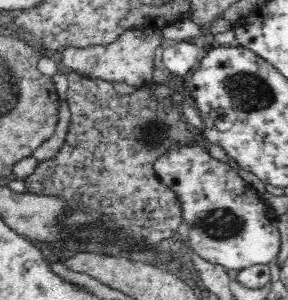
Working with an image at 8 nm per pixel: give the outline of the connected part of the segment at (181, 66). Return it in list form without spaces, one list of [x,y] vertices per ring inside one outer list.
[[[188,40],[171,45],[162,52],[162,62],[174,77],[185,78],[202,58],[204,49],[200,43],[193,44]]]

